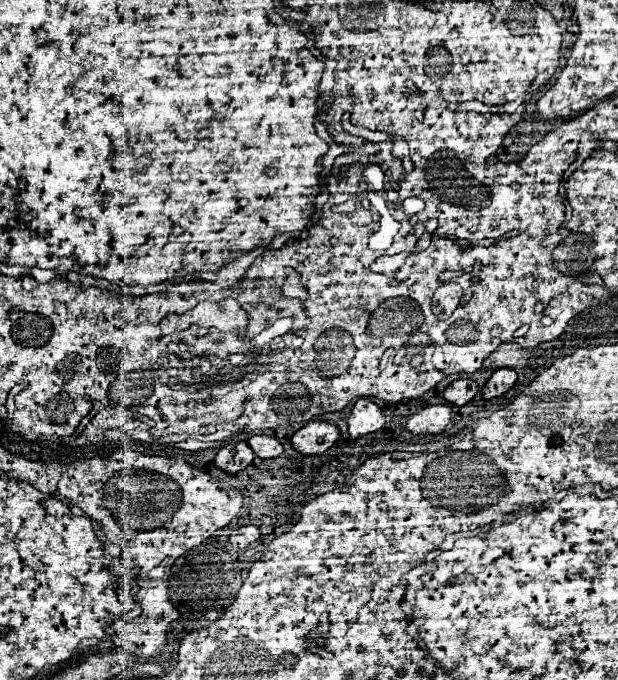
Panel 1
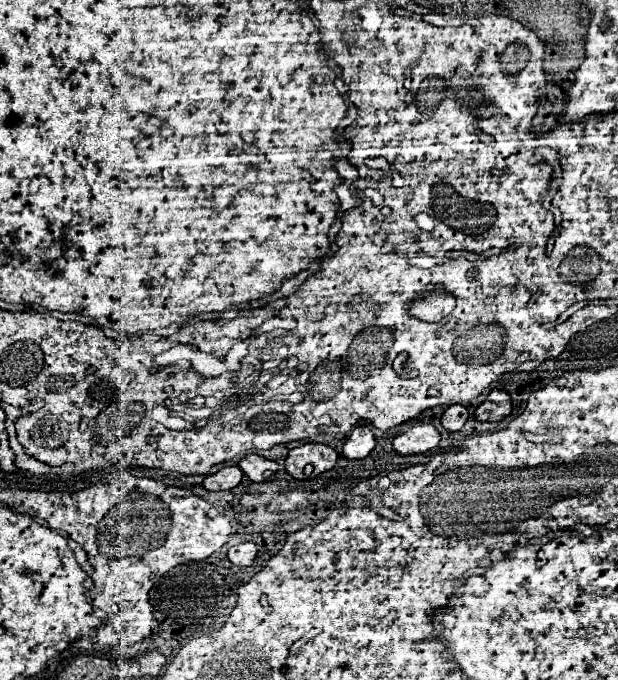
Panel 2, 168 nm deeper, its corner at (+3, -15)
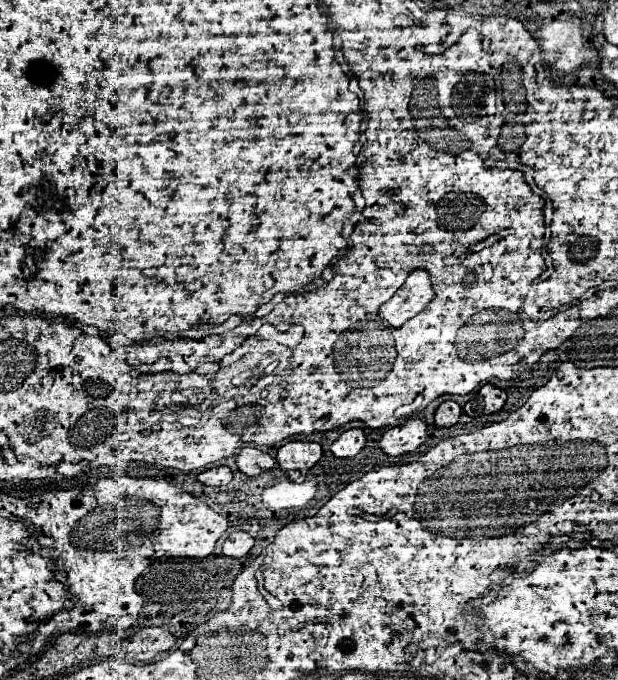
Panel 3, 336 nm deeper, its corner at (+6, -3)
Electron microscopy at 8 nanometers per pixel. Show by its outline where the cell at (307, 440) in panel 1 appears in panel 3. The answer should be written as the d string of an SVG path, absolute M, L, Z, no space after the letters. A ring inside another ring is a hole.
M286 442L278 454L276 454L276 462L278 466L288 474L290 470L300 470L300 474L304 476L318 460L322 458L322 446L318 442Z

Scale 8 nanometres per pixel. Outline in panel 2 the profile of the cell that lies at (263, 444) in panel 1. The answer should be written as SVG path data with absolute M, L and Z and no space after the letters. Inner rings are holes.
M247 454L245 458L239 460L237 464L241 468L241 472L253 480L253 482L265 482L265 480L271 480L277 472L277 462L273 460L267 460L259 454Z

